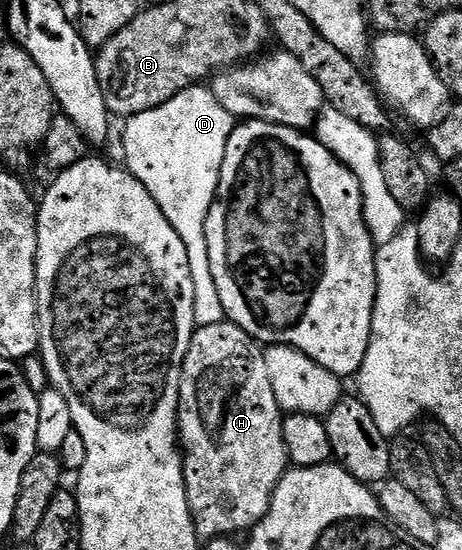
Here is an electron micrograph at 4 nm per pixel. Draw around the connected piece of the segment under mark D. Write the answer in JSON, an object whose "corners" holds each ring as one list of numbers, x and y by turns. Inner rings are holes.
{"corners":[[194,85,179,92,171,101,155,109,147,109,138,115,130,115,125,123,125,160,124,166,155,197,163,217,171,221,171,229,179,233,183,246,187,249,187,261,191,269,191,285,195,285,195,321,197,327,219,325,226,322,223,301,219,301,219,289,215,289,215,276,211,274,211,253,207,253,207,213,217,195,217,186,221,180,223,157,227,141,231,137,235,120,223,105,215,98,212,90,205,85]]}

